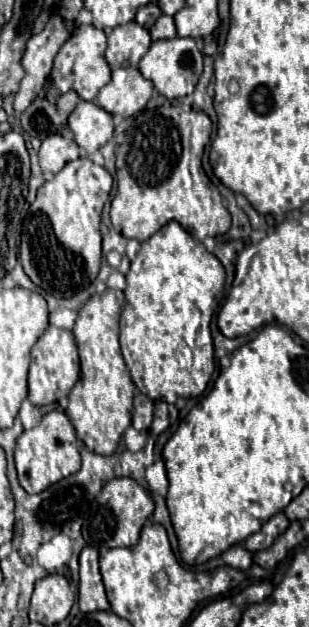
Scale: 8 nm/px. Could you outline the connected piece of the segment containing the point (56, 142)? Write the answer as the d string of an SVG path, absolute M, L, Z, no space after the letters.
M60 134L48 136L42 140L42 146L38 150L40 168L44 174L56 174L68 164L70 160L76 160L80 156L80 148L72 142L62 138Z

